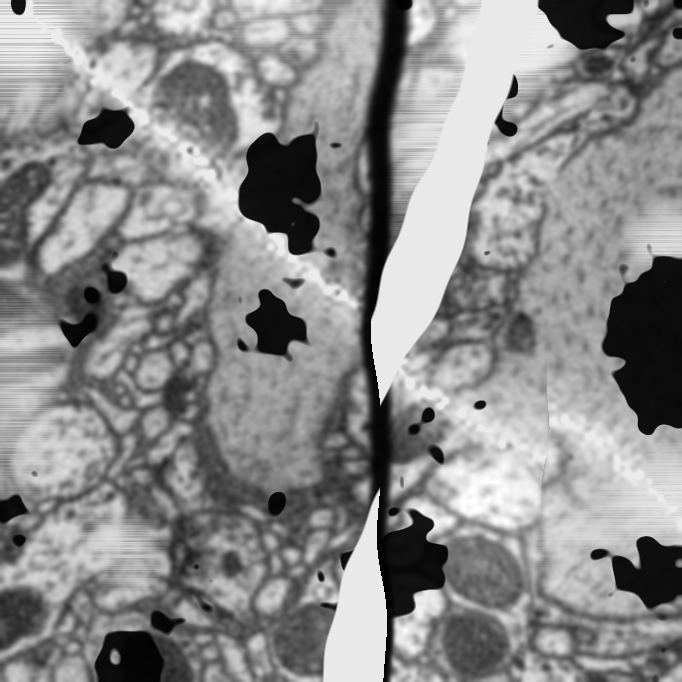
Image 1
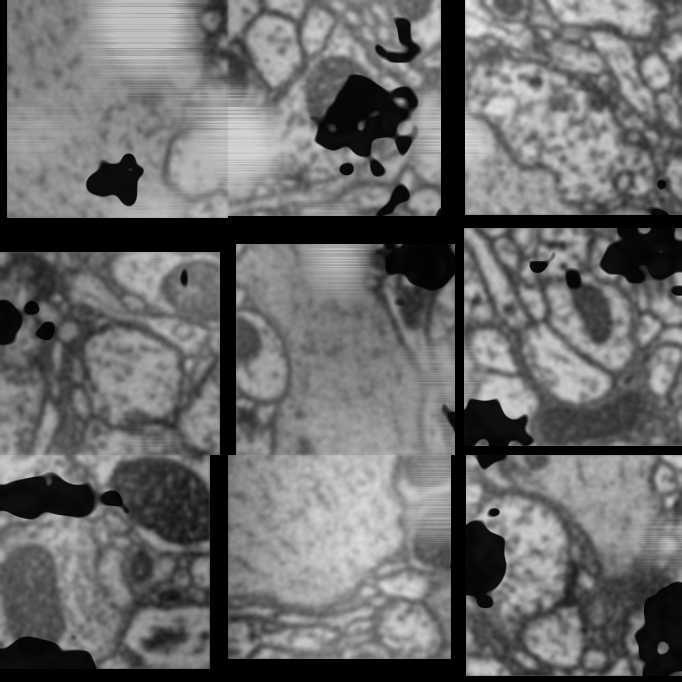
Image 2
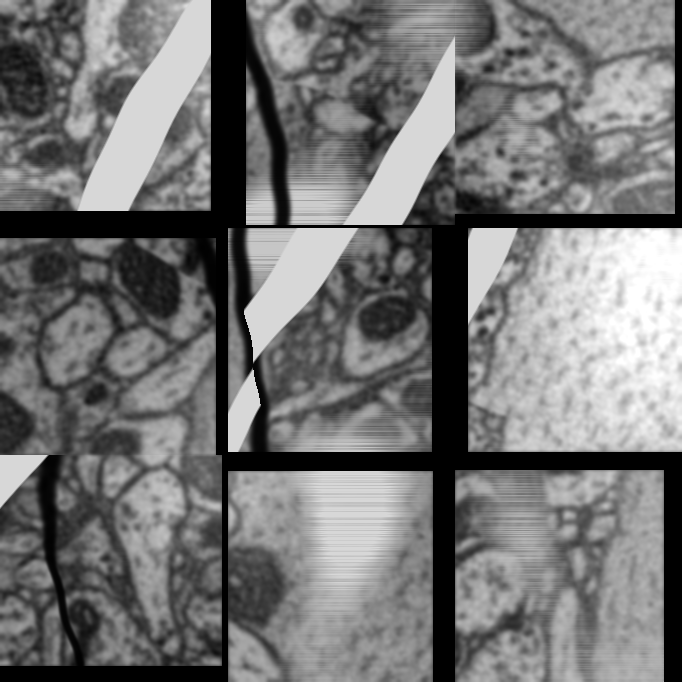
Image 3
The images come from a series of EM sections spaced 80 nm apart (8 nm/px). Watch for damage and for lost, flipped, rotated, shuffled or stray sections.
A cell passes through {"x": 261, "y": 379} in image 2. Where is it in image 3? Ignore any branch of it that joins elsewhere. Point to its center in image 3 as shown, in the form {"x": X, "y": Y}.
{"x": 292, "y": 34}

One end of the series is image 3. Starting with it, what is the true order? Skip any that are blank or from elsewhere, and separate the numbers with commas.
3, 1, 2

